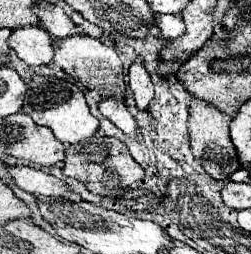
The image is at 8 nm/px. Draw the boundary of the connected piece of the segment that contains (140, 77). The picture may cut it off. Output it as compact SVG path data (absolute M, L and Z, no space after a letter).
M135 61L129 69L129 87L135 99L135 105L139 111L145 111L149 103L153 101L153 83L149 79L149 73L145 71L143 61Z

